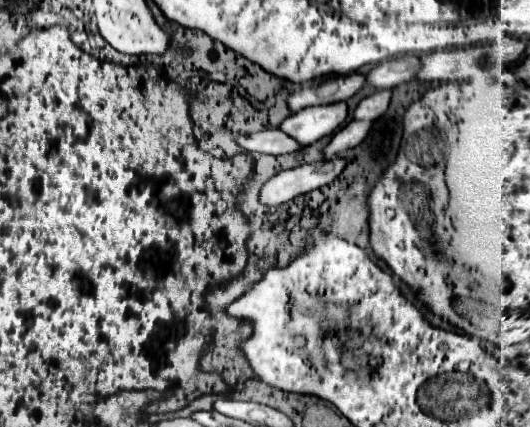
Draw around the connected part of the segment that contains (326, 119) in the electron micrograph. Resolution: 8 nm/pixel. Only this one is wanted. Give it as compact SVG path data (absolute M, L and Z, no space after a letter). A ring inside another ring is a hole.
M337 102L329 106L311 106L303 108L297 114L285 118L279 126L287 136L301 142L299 146L309 146L323 136L335 132L335 128L347 118L347 104Z

